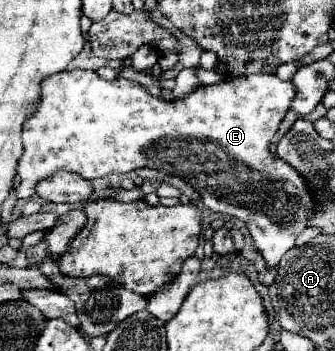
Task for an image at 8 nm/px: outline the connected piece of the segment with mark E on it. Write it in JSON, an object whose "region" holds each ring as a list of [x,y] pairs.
{"region":[[[75,69],[75,71],[63,71],[63,73],[55,73],[47,79],[43,79],[43,83],[39,85],[41,89],[41,99],[37,103],[37,109],[25,119],[23,123],[23,155],[17,163],[17,177],[21,179],[21,185],[17,187],[17,199],[29,199],[31,195],[35,195],[35,183],[47,179],[47,175],[53,175],[53,171],[73,171],[89,181],[93,179],[99,179],[99,177],[107,177],[111,173],[117,173],[117,175],[127,175],[131,171],[137,171],[137,169],[157,169],[157,171],[163,171],[163,173],[169,173],[169,175],[175,175],[179,179],[183,179],[185,183],[189,183],[203,199],[203,205],[215,213],[223,213],[223,215],[229,215],[229,217],[235,217],[239,221],[243,221],[245,229],[249,231],[257,251],[263,255],[267,267],[275,267],[281,257],[295,247],[295,241],[297,237],[307,229],[307,215],[311,215],[311,207],[319,207],[319,199],[309,191],[309,185],[307,181],[303,181],[303,175],[299,175],[287,161],[279,159],[275,153],[271,153],[269,145],[271,145],[271,139],[279,127],[279,121],[285,117],[285,113],[289,111],[289,105],[291,105],[291,99],[295,97],[295,87],[291,85],[291,81],[279,81],[277,75],[273,73],[265,73],[265,75],[247,75],[247,77],[239,77],[239,79],[231,79],[231,77],[225,77],[223,81],[219,83],[213,83],[213,85],[201,85],[197,87],[193,93],[189,93],[185,99],[175,99],[175,101],[163,101],[159,97],[153,97],[149,95],[139,83],[135,81],[129,81],[129,79],[113,79],[113,81],[107,81],[107,79],[101,79],[95,71],[85,71],[85,69]]]}

